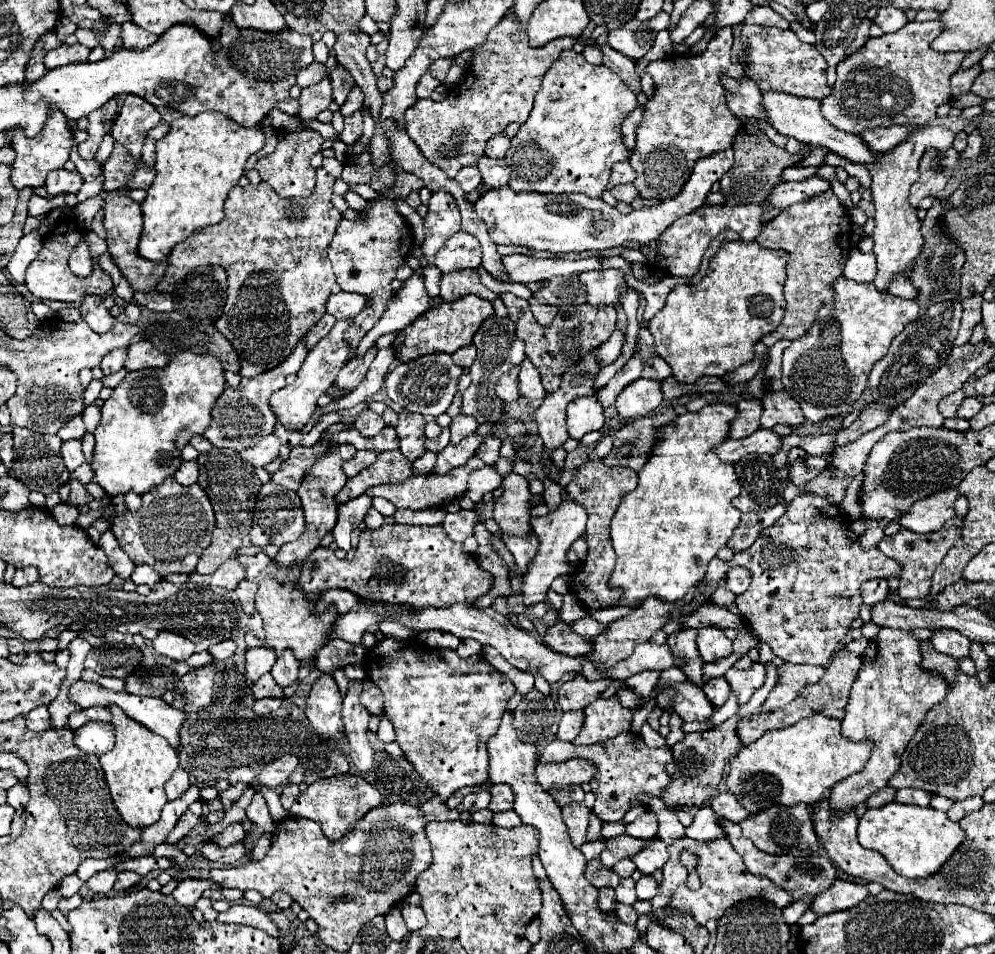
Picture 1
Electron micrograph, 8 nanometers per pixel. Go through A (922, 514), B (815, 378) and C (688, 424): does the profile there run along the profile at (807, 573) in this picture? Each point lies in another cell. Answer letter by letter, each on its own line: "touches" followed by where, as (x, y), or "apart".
A: apart
B: apart
C: touches (705, 572)

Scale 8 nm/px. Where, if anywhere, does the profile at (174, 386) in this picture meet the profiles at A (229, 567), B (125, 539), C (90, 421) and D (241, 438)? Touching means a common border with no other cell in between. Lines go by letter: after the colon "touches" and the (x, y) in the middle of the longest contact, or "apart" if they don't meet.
A: apart
B: touches (156, 486)
C: touches (100, 418)
D: touches (211, 411)

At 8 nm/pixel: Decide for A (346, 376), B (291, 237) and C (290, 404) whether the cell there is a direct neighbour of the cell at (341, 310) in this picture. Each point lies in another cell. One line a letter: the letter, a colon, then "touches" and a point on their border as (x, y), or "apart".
A: apart
B: touches (326, 302)
C: touches (344, 317)

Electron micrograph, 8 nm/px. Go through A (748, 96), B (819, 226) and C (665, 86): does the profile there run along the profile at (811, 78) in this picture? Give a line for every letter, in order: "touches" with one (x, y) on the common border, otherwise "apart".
A: touches (756, 83)
B: apart
C: touches (733, 44)

